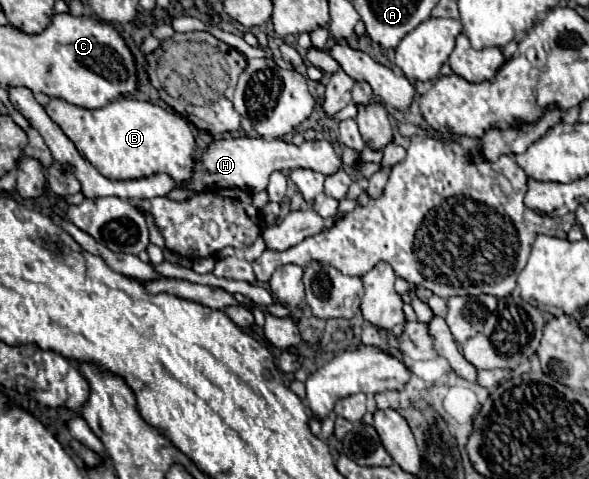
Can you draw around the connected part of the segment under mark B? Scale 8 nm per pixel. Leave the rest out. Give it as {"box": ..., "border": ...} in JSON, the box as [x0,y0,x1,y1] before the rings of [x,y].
{"box":[46,98,198,186],"border":[[[52,98],[46,106],[48,116],[62,128],[62,132],[72,140],[76,150],[86,158],[102,176],[110,180],[132,180],[132,178],[150,178],[152,174],[168,174],[178,186],[186,186],[192,180],[198,146],[190,124],[180,114],[168,112],[152,102],[140,102],[134,98],[118,98],[108,106],[98,110],[86,110],[80,106],[72,106],[66,100]]]}

